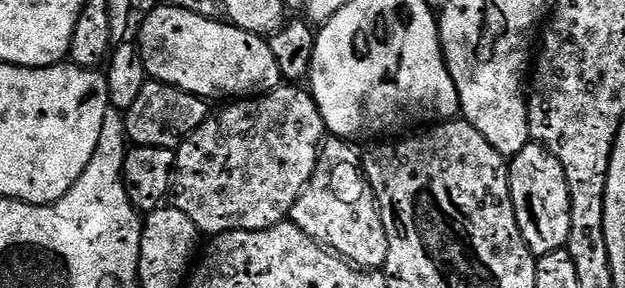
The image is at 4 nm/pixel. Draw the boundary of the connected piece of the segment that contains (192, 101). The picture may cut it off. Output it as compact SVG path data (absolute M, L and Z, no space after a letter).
M155 81L145 82L131 107L127 108L126 135L133 144L141 147L175 148L184 142L192 131L197 130L209 119L212 109L197 95L188 95L177 87Z

